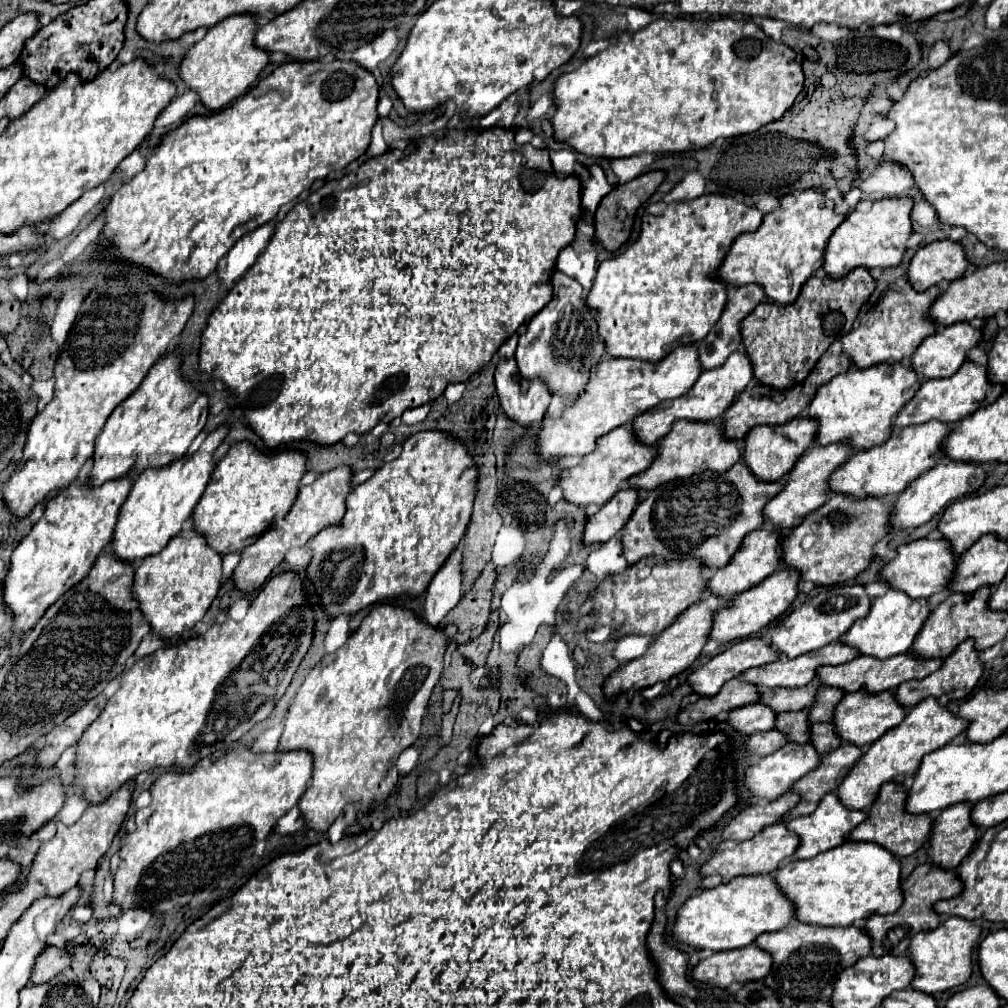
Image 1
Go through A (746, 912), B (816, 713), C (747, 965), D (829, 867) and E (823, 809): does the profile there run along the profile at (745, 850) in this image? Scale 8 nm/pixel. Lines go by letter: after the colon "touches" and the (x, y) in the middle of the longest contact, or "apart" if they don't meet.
A: touches (747, 875)
B: apart
C: apart
D: touches (781, 862)
E: touches (793, 834)

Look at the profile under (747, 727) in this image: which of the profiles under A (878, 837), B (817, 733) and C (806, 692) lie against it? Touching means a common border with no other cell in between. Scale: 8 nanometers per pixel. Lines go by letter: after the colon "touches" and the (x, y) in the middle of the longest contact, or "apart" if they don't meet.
A: apart
B: apart
C: touches (767, 706)

